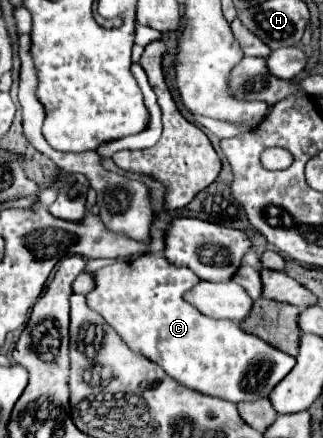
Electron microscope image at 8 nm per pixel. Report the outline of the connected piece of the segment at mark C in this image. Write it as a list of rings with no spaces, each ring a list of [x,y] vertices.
[[[145,254],[133,262],[117,262],[95,272],[95,290],[87,294],[87,304],[99,312],[115,332],[135,350],[145,354],[149,360],[163,366],[163,370],[175,378],[179,384],[185,384],[191,390],[201,394],[225,398],[229,402],[253,402],[257,398],[269,398],[271,390],[281,382],[295,366],[295,358],[261,342],[261,338],[241,330],[239,322],[233,320],[215,320],[203,316],[195,306],[183,300],[183,294],[191,290],[199,278],[185,266],[171,266],[161,254]]]

